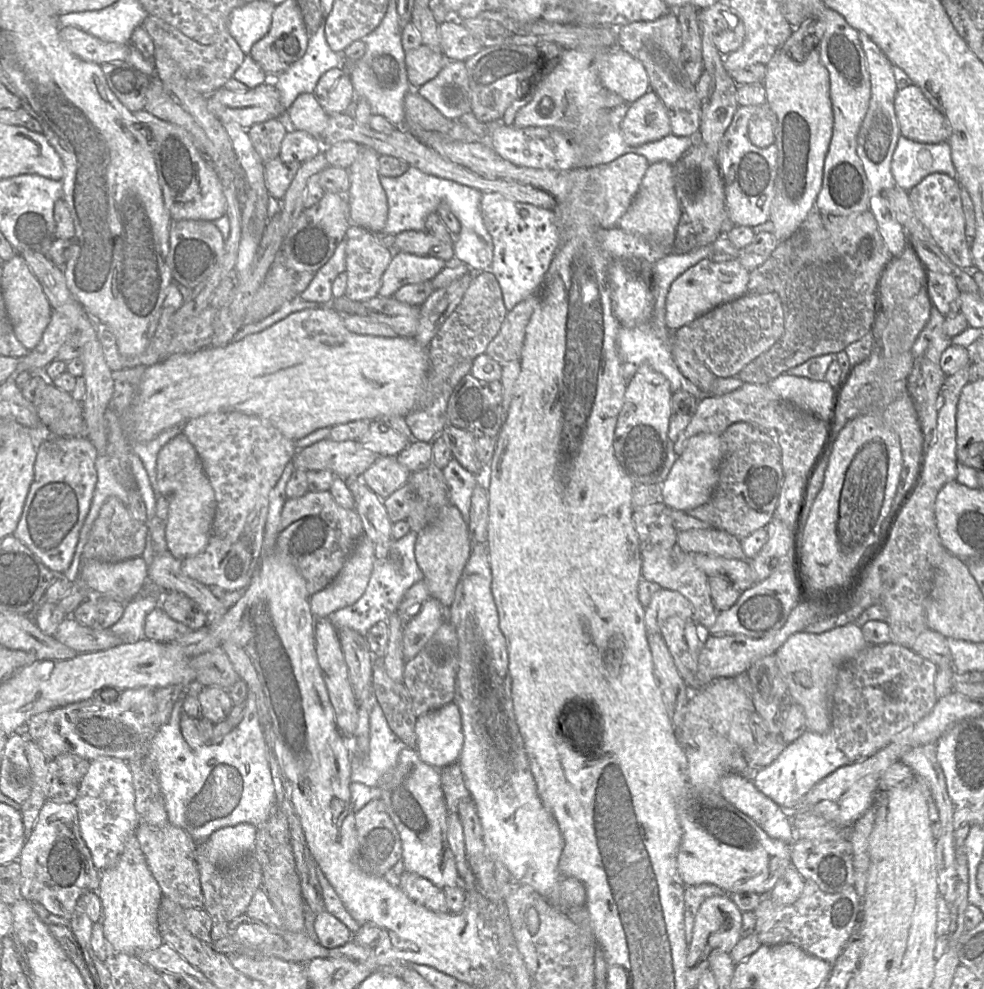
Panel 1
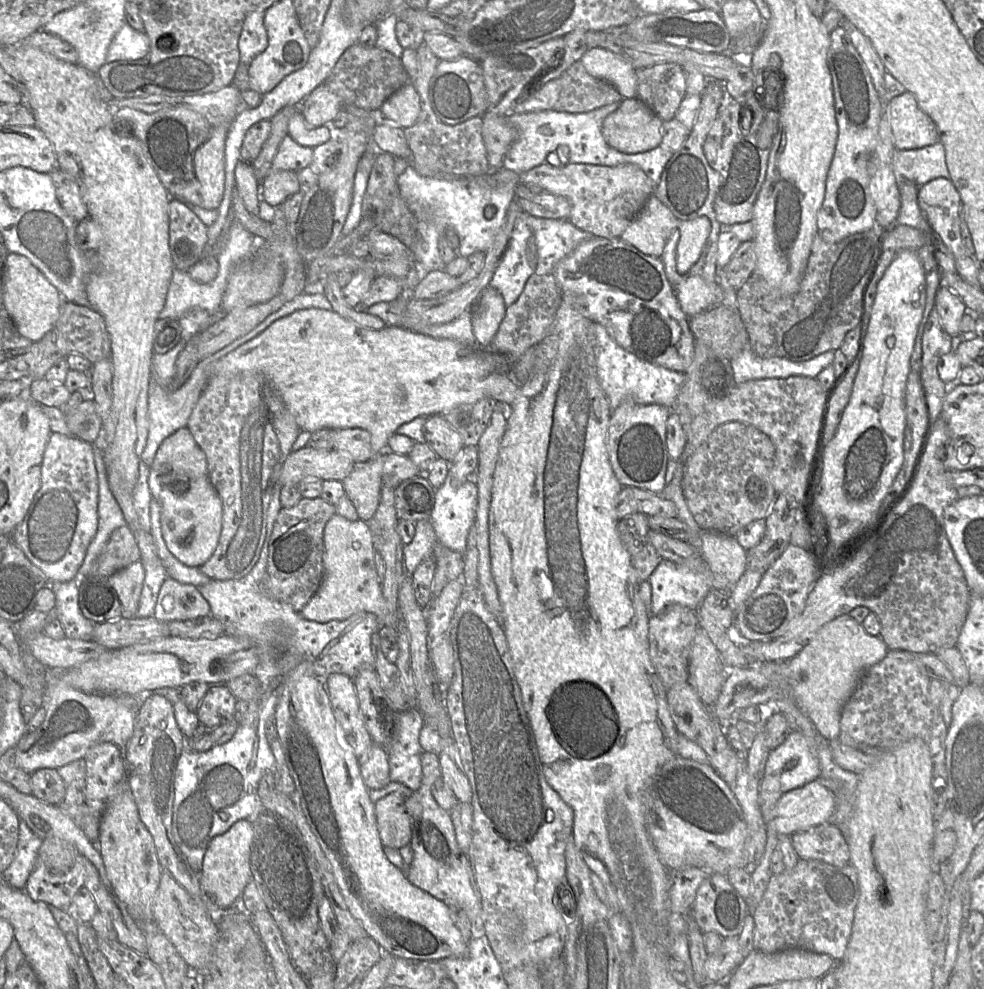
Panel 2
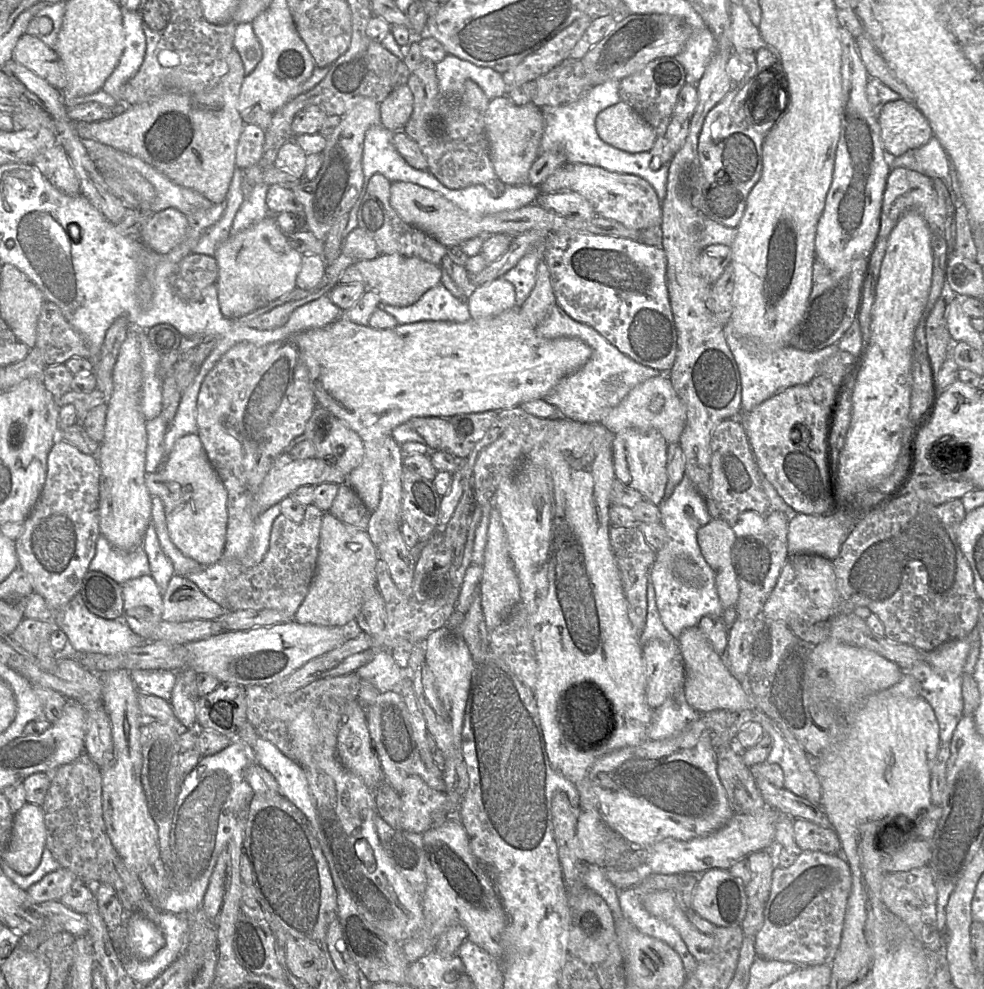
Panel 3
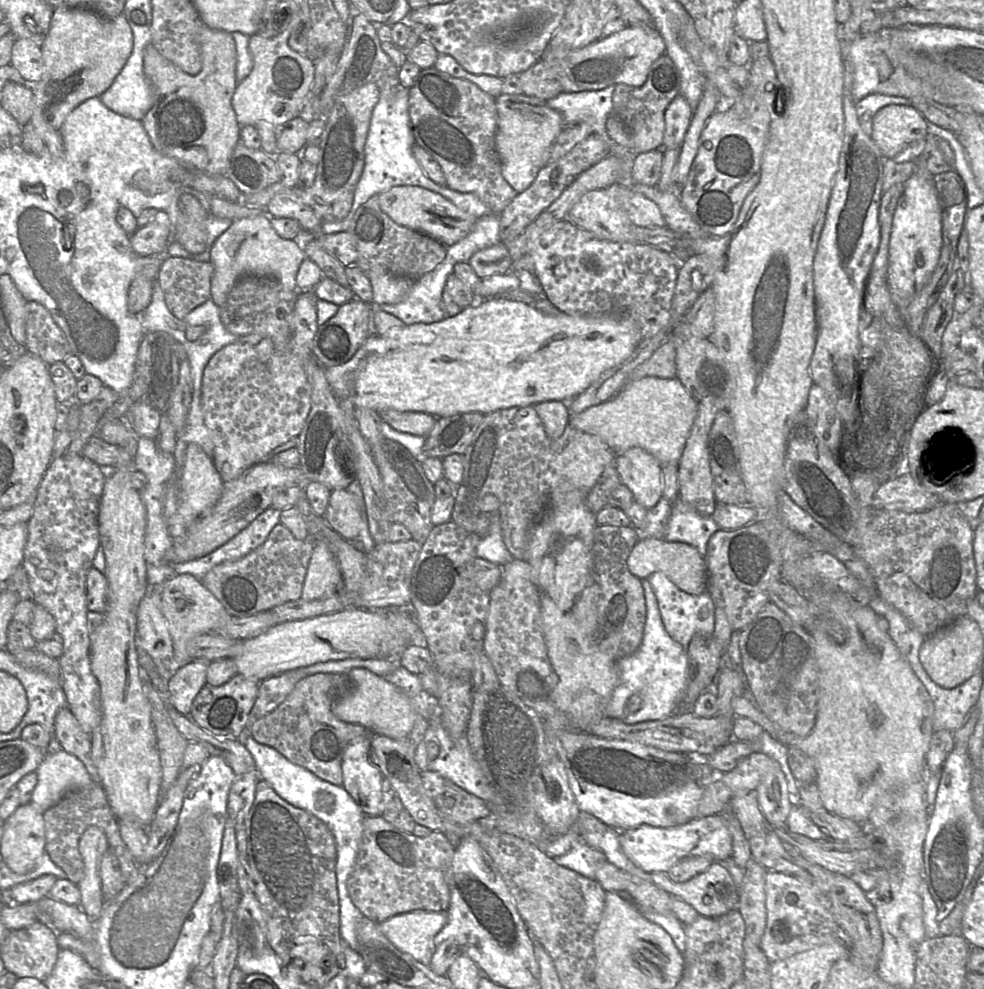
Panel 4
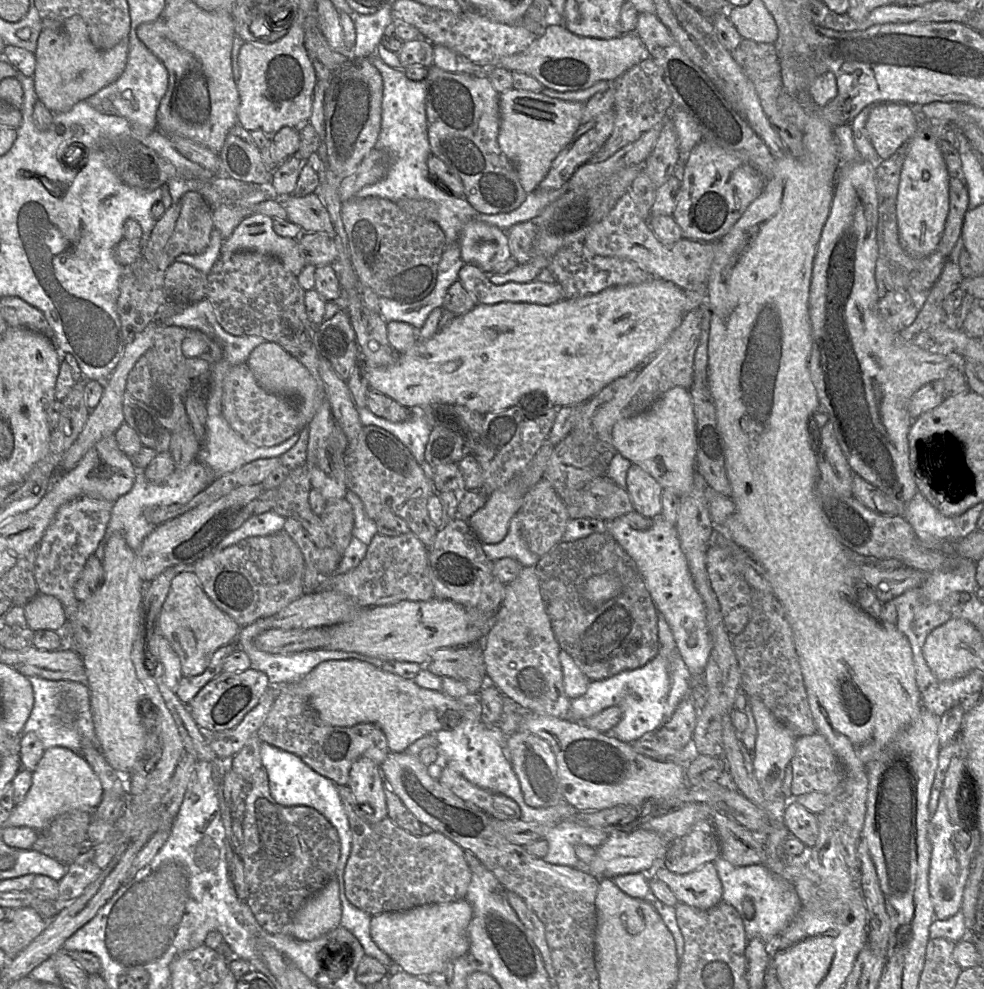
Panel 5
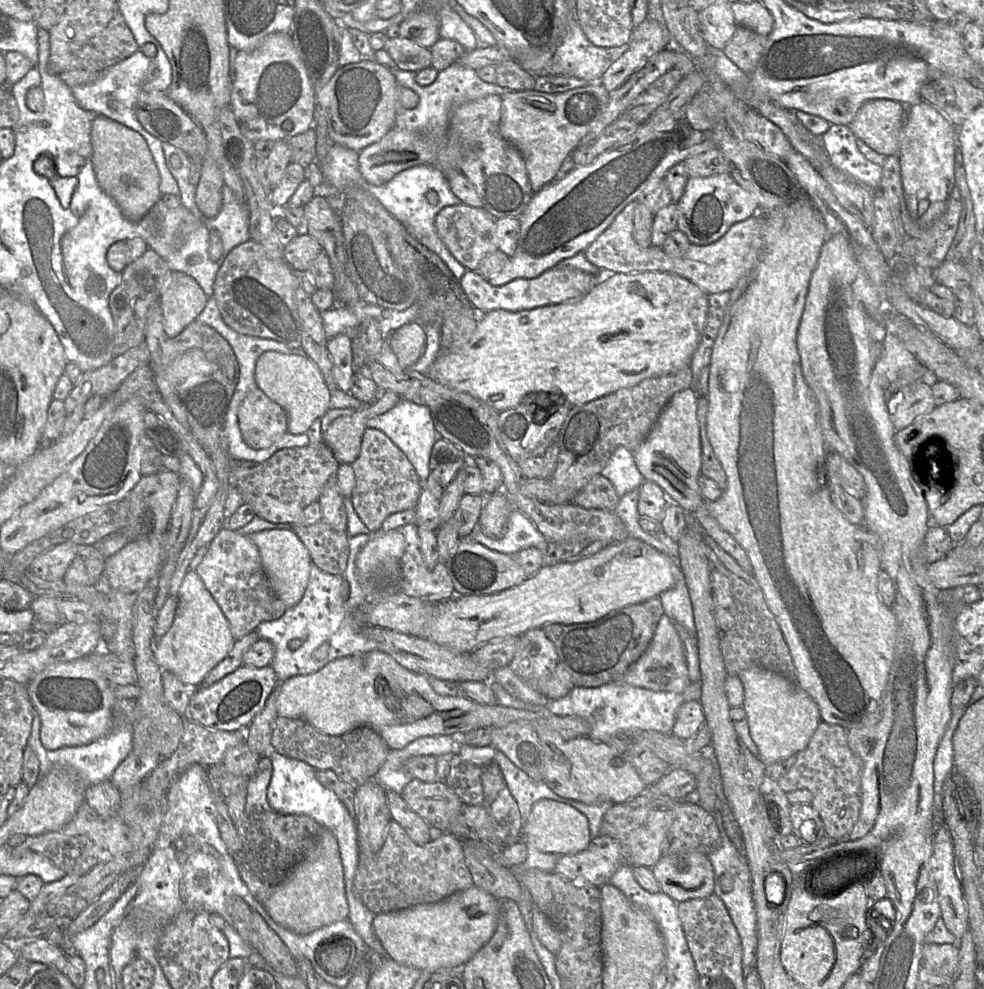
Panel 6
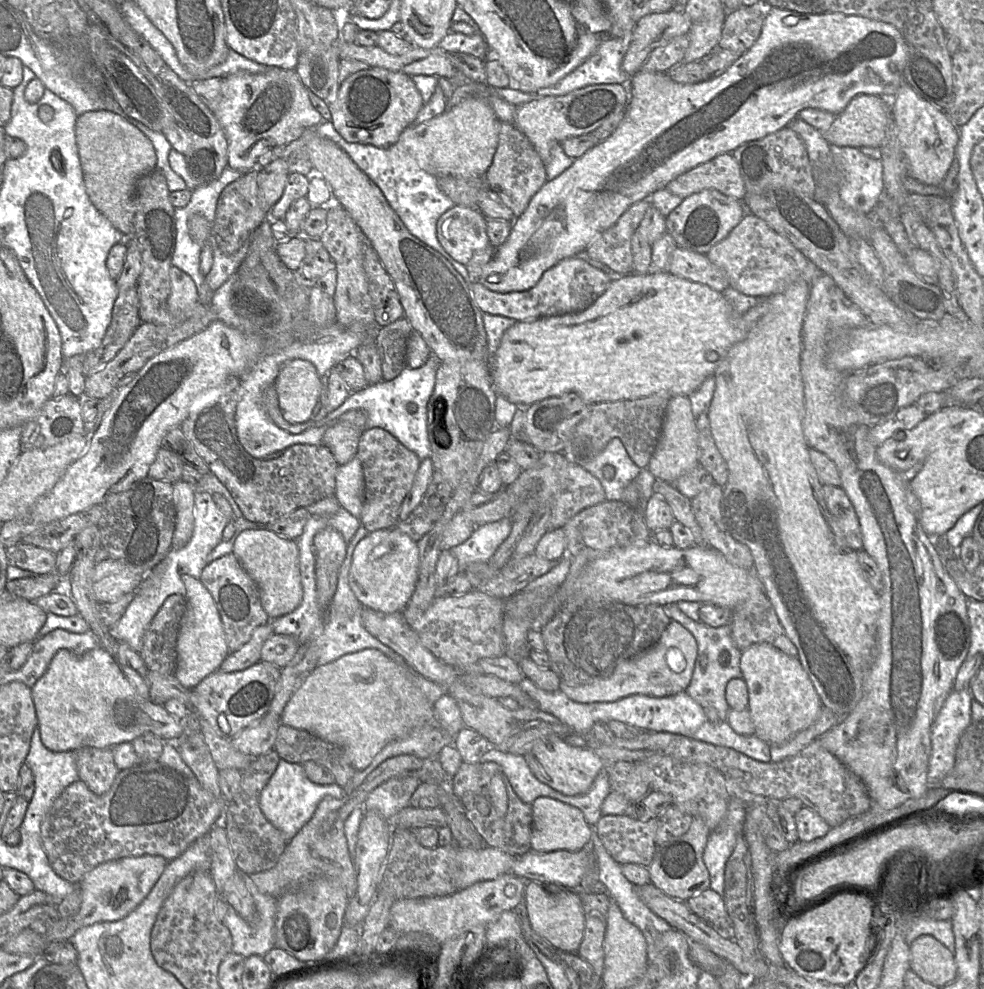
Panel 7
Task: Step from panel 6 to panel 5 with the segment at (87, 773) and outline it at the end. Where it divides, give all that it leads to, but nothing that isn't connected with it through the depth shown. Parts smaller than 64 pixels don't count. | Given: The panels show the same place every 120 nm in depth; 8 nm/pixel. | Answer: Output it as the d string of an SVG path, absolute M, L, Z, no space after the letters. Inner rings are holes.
M38 676L27 677L33 690L33 707L29 718L25 722L19 738L29 732L34 732L45 750L52 747L63 747L82 755L82 749L86 746L94 746L99 751L99 745L94 729L94 723L90 706L90 692L84 683L70 680L47 680ZM67 707L70 711L72 723L63 723L61 711Z

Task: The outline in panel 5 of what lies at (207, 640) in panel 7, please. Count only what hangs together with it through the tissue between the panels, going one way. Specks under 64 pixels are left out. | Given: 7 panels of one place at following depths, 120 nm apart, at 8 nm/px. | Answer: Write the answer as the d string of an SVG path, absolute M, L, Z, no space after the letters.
M180 572L171 581L159 614L159 628L161 635L169 641L178 656L184 677L203 673L213 653L235 641L240 630L239 625L205 594L194 572Z

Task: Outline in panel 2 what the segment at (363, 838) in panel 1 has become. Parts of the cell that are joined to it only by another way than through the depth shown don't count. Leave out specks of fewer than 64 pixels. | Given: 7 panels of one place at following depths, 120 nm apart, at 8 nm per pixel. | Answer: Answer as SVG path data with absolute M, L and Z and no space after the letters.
M405 785L397 790L375 802L375 814L383 847L400 849L410 843L412 837L411 817L405 802L413 790Z

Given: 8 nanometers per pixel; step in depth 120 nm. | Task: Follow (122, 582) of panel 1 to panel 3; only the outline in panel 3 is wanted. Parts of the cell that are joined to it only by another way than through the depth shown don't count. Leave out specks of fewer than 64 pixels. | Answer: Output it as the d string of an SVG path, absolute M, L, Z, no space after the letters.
M151 575L130 579L121 585L123 618L145 641L162 620L163 600Z

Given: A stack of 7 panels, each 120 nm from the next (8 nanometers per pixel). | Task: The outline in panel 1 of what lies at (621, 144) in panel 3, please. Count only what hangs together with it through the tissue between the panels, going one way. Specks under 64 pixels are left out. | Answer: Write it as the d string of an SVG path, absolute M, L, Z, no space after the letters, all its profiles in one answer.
M649 90L629 104L620 132L624 142L632 147L657 141L671 133L667 109L654 91Z

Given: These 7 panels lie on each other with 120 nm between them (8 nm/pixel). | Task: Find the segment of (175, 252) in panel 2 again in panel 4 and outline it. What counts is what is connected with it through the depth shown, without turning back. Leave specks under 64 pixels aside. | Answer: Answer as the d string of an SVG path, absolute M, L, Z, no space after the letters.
M158 211L147 225L130 235L130 244L140 256L165 253L168 246L170 219L165 211Z

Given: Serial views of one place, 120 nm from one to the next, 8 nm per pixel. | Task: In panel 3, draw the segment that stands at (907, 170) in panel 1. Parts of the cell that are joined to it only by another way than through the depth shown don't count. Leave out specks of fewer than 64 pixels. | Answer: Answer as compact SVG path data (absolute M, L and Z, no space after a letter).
M932 137L927 144L914 149L914 157L920 166L919 173L932 178L948 179L949 161L938 139Z

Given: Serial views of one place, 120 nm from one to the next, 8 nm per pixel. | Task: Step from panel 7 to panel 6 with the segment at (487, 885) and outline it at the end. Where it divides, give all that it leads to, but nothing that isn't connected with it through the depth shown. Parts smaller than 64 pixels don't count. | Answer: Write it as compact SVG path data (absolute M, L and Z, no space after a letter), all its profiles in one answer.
M472 886L437 903L381 913L372 926L389 958L421 971L435 971L464 966L493 936L499 912L499 899Z

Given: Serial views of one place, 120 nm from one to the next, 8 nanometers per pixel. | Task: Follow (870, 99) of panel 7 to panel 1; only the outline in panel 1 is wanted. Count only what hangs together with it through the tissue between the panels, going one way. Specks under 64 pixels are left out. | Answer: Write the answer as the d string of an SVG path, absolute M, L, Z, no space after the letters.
M911 84L898 90L894 108L900 135L929 144L941 143L950 138L952 127L949 121L929 102L917 85Z

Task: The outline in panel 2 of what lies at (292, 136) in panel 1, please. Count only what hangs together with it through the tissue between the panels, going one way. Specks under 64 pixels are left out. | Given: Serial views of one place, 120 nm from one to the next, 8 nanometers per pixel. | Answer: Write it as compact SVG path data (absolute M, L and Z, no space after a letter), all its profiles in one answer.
M288 134L279 145L272 162L271 170L298 172L311 164L313 150L313 148L298 144Z

